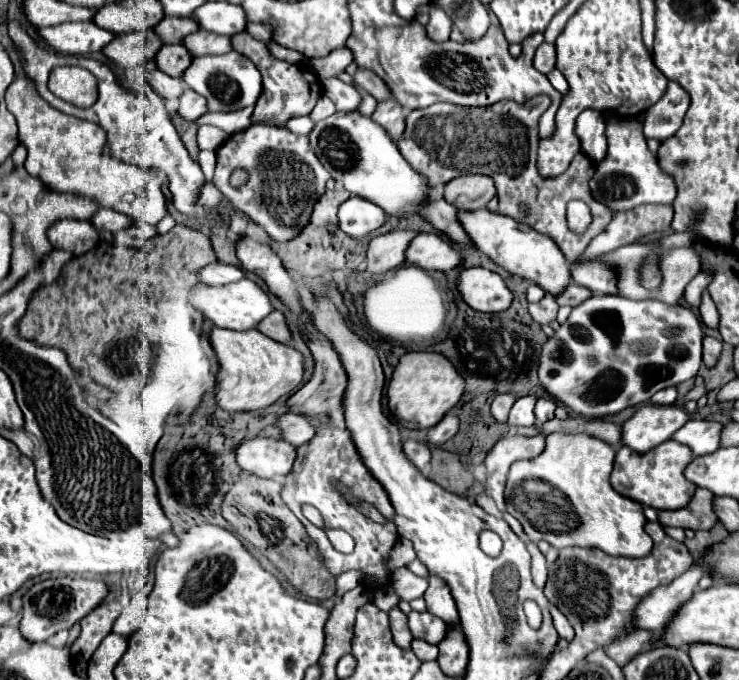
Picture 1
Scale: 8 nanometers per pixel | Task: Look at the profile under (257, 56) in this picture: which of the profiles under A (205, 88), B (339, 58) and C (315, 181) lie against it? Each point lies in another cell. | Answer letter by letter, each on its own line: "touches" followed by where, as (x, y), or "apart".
A: touches (255, 67)
B: touches (316, 74)
C: touches (269, 124)

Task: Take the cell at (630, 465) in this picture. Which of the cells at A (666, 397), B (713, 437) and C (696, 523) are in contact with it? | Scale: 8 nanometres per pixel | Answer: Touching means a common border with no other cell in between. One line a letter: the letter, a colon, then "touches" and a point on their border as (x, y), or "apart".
A: apart
B: touches (685, 445)
C: touches (680, 507)

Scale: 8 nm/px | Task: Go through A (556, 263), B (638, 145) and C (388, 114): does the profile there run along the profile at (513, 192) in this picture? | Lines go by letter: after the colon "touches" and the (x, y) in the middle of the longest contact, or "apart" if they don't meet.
A: touches (537, 231)
B: touches (593, 194)
C: touches (404, 127)

